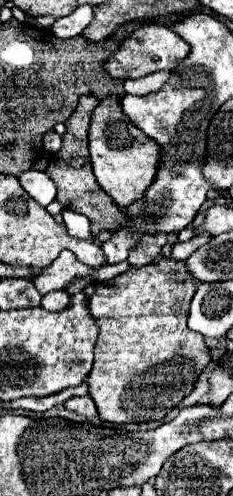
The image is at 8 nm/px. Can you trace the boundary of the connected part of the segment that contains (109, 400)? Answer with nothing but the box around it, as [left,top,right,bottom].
[88,257,212,425]

